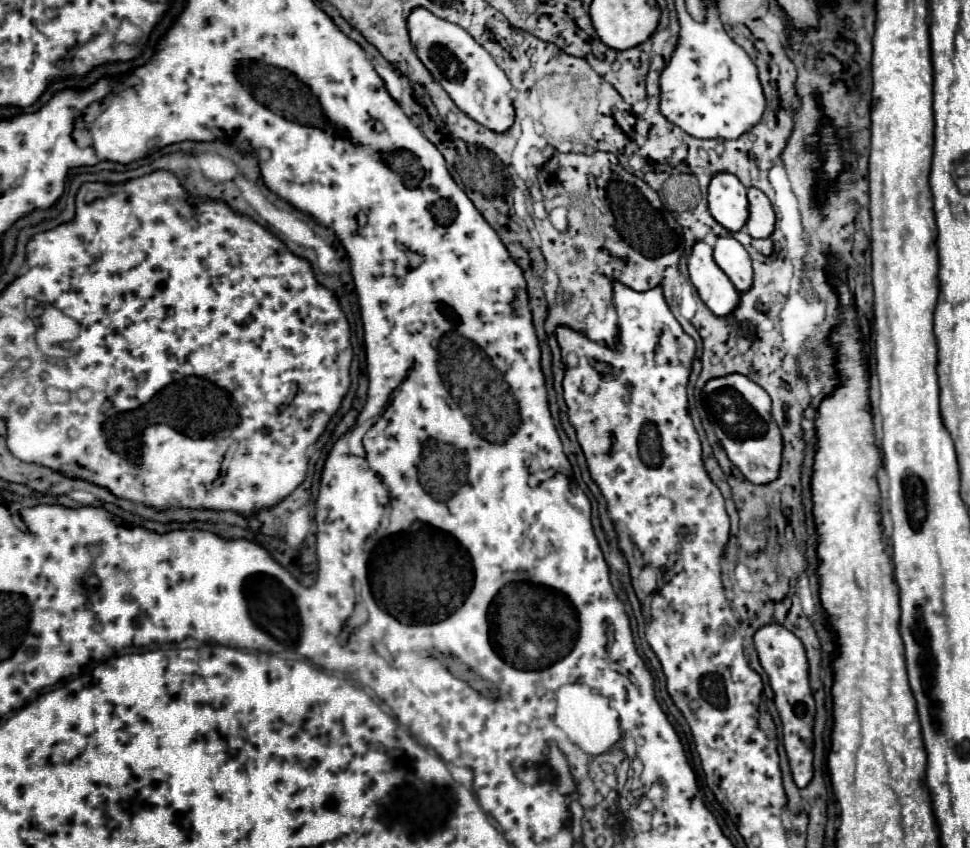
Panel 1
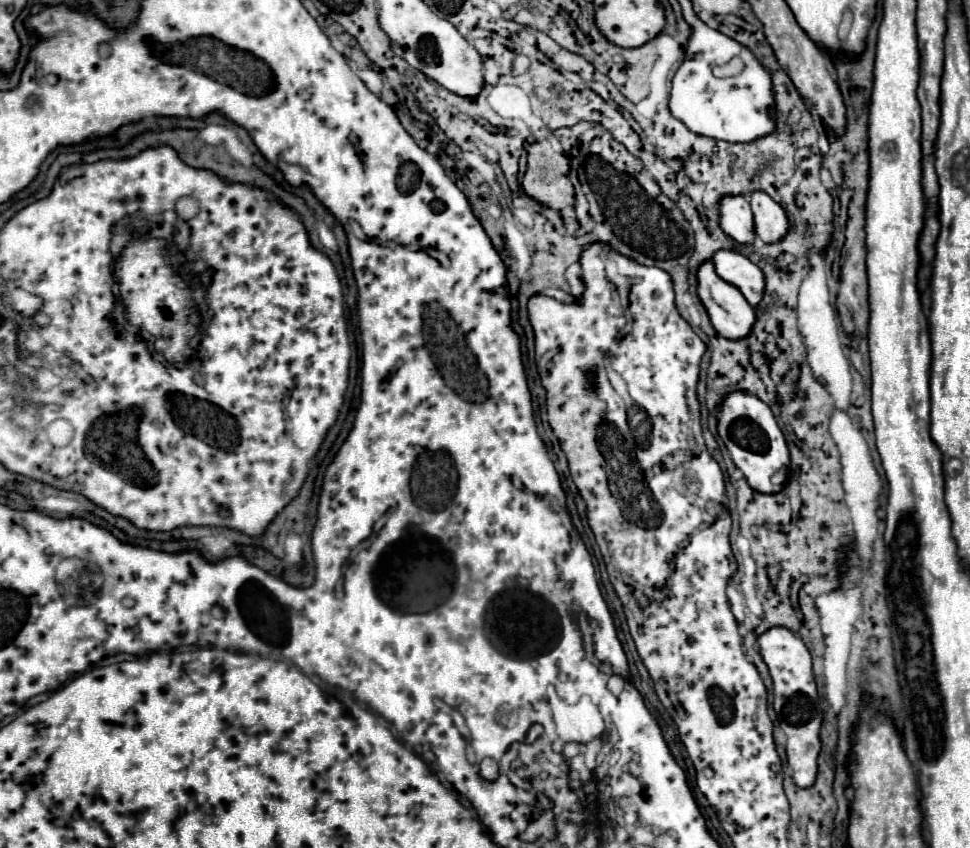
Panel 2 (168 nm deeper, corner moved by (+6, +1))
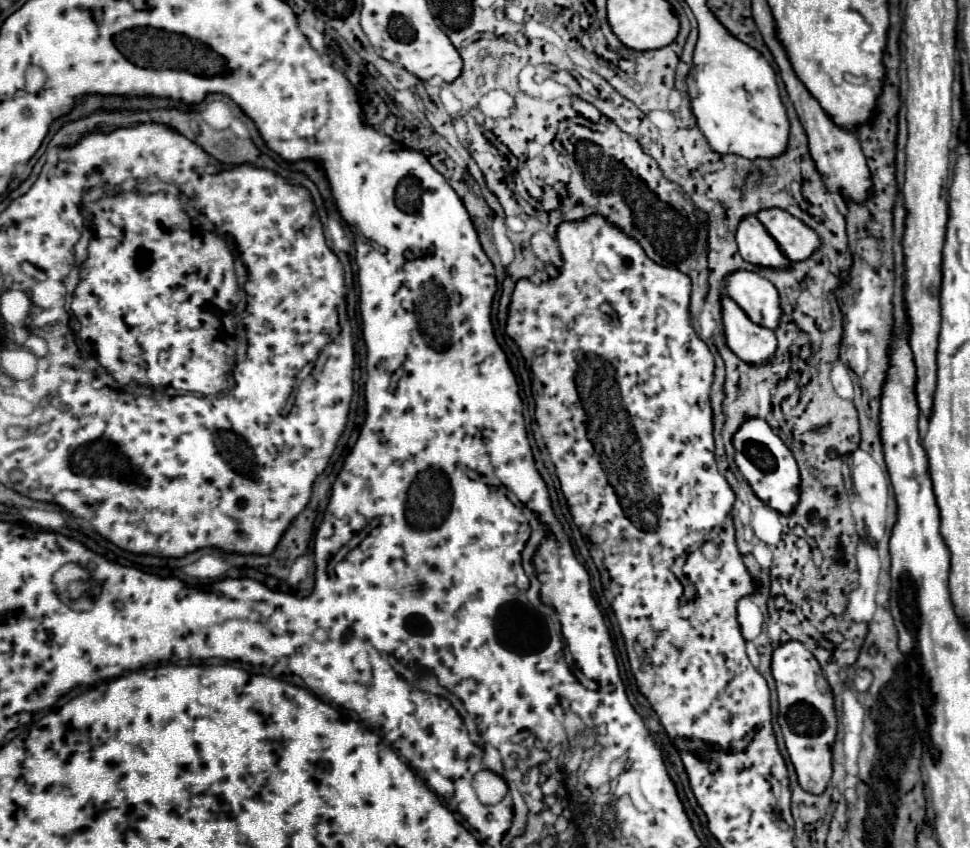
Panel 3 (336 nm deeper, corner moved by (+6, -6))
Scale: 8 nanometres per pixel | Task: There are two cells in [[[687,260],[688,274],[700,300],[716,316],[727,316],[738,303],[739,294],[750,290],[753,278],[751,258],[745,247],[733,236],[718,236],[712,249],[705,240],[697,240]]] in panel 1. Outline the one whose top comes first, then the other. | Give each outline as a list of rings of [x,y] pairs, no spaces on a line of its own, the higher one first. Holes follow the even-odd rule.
[[[718,236],[713,250],[714,263],[729,278],[740,294],[750,290],[753,278],[751,258],[733,236]]]
[[[697,240],[687,260],[688,274],[700,300],[716,316],[727,316],[738,303],[739,293],[714,263],[713,250],[705,240]]]

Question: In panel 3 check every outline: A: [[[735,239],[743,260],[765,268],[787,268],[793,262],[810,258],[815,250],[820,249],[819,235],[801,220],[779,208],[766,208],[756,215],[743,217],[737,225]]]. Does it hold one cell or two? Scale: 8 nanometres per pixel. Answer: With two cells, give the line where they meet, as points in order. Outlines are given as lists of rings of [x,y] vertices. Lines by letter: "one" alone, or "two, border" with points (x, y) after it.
A: two, border (756, 215), (755, 217), (777, 244), (778, 248), (792, 262)

